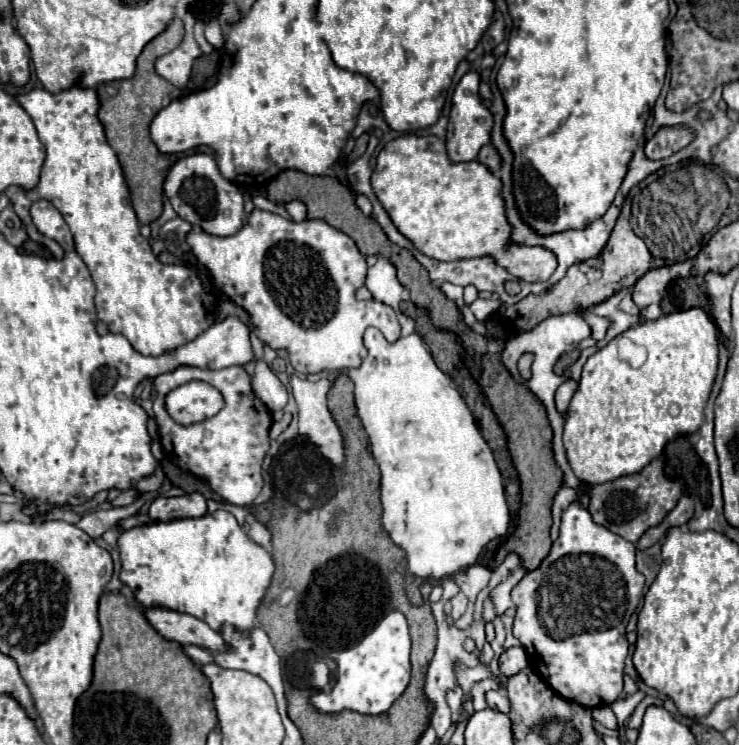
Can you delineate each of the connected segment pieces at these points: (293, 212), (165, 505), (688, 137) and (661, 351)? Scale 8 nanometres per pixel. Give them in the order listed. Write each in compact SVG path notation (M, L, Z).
M299 200L289 202L285 208L287 208L287 212L289 212L289 216L291 216L293 222L301 222L301 220L307 216L307 208L305 208L305 204L299 202Z
M199 492L177 496L177 498L157 498L149 506L149 518L151 520L175 520L175 518L195 518L203 516L207 512L205 496Z
M663 126L659 132L645 144L645 154L651 160L661 160L667 158L681 148L685 148L693 140L693 132L689 128L673 128L673 126Z
M701 308L663 314L659 320L637 324L625 334L647 348L647 362L641 368L631 368L617 358L617 340L611 340L585 362L579 386L567 408L563 436L567 460L575 476L591 486L637 474L663 452L667 442L697 432L703 424L703 408L717 374L717 328Z

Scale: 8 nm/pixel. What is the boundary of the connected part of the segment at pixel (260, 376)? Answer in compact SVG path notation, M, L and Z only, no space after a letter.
M259 360L257 374L253 374L253 392L271 412L283 410L283 406L287 404L285 386L279 382L279 378L269 370L269 366L263 360Z

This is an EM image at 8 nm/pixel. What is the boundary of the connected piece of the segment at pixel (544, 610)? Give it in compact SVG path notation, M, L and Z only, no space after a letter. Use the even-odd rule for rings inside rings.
M579 502L571 504L561 516L559 538L553 542L549 556L535 572L527 572L511 592L517 606L513 636L523 644L531 670L541 674L557 694L585 708L617 702L623 692L623 668L629 650L625 626L643 596L643 586L645 576L635 568L635 546L607 532L607 528L599 528Z

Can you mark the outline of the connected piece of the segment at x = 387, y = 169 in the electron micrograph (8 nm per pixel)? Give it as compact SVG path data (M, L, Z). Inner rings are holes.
M399 136L383 146L371 174L377 200L387 210L395 228L407 236L415 248L439 262L465 260L475 256L495 256L503 268L525 282L545 282L555 272L555 256L545 248L509 244L509 224L501 198L501 180L483 164L451 164L445 142L437 136Z

